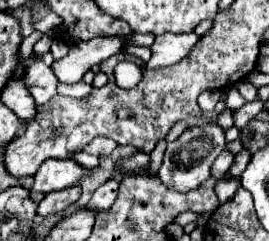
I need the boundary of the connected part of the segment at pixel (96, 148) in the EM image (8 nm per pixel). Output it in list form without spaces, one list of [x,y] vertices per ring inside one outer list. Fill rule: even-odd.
[[[95,138],[93,142],[89,142],[89,144],[83,148],[83,152],[101,158],[101,156],[109,156],[115,148],[117,148],[117,142],[115,142],[115,140],[111,140],[111,138]]]

